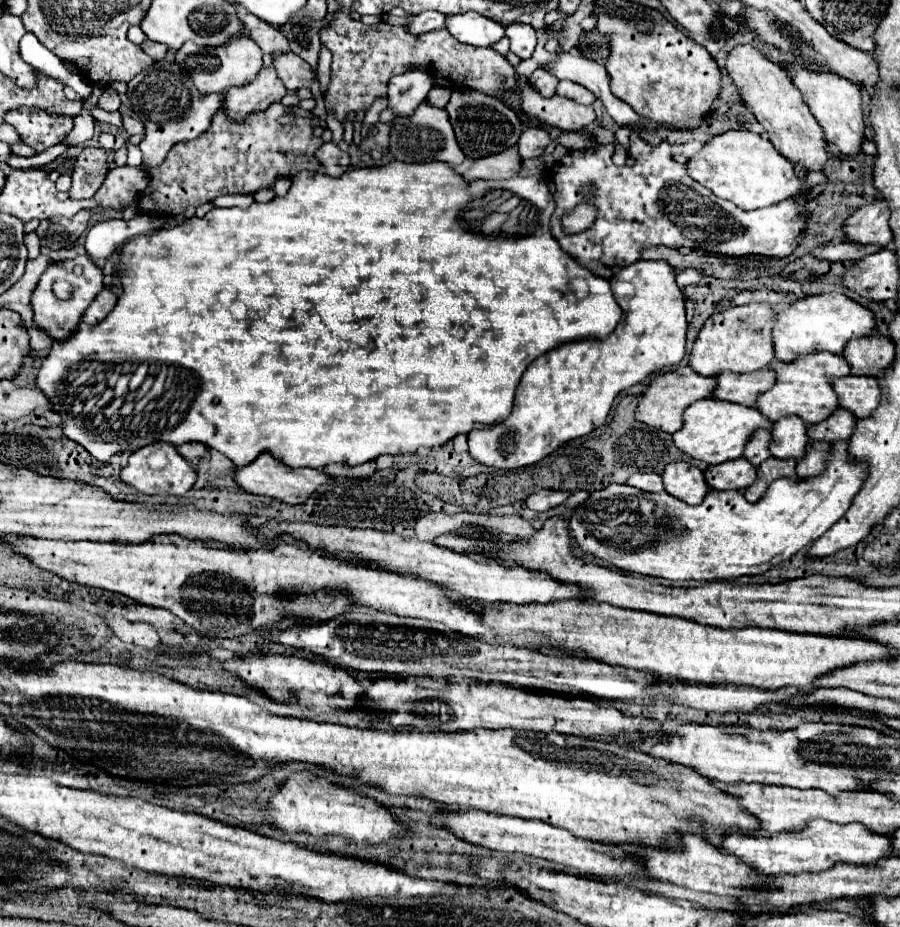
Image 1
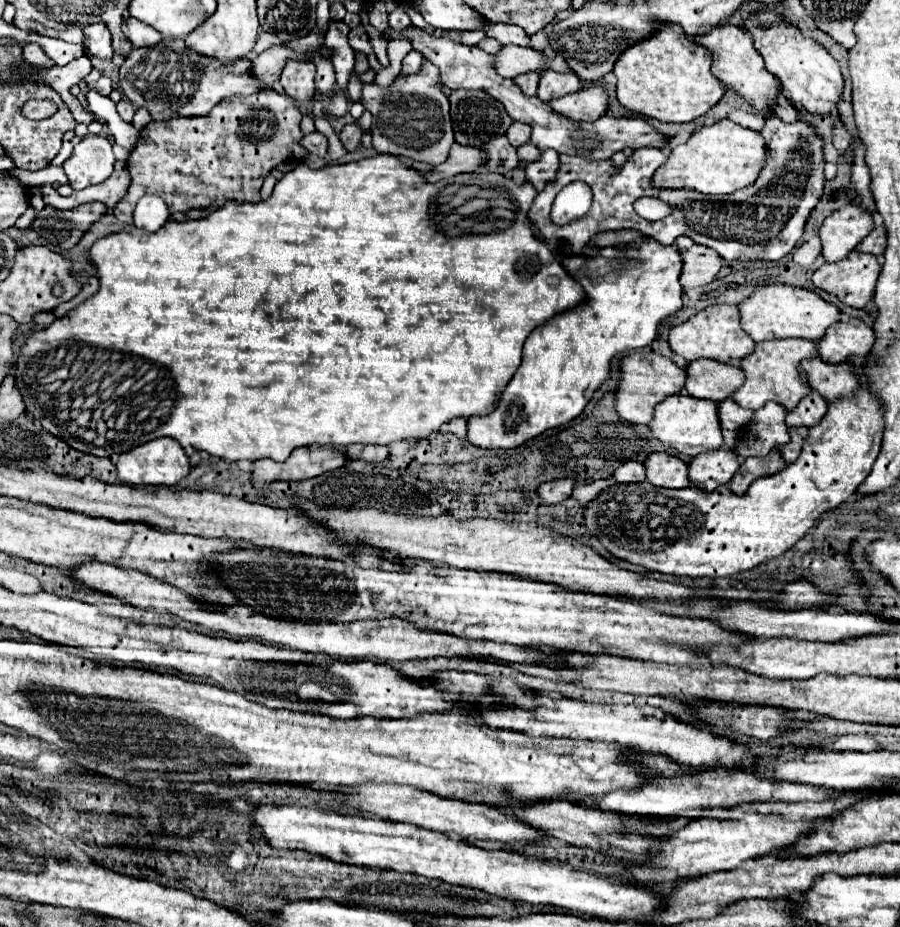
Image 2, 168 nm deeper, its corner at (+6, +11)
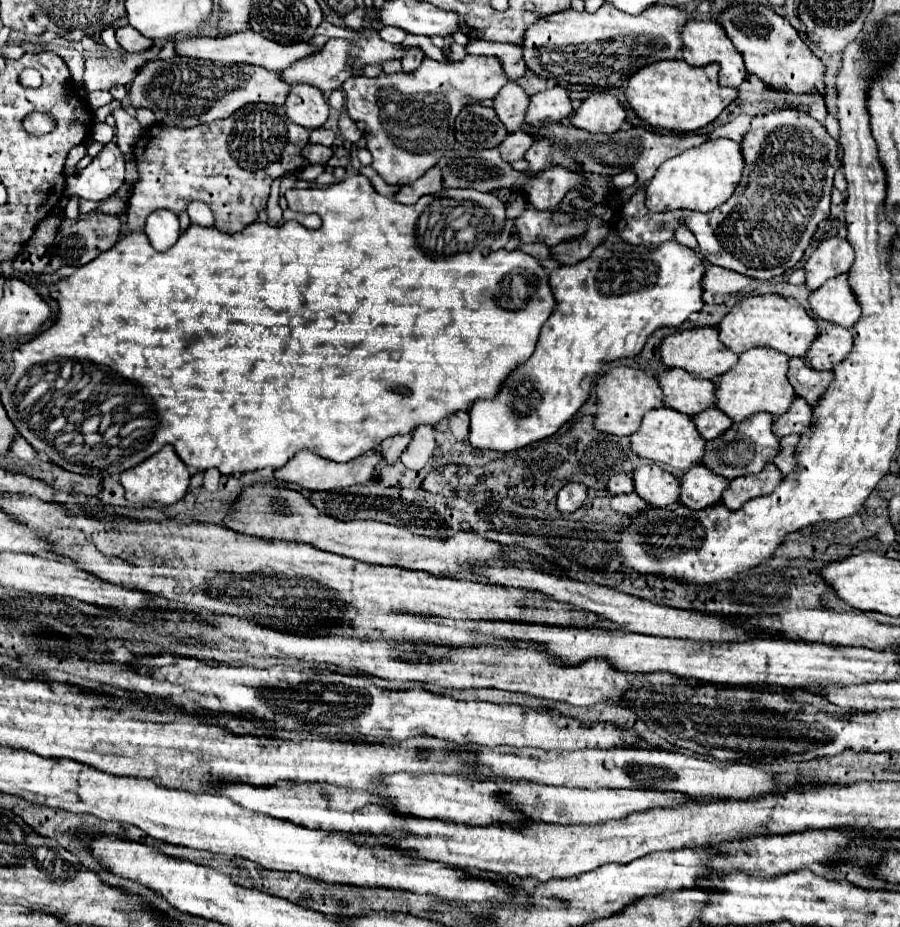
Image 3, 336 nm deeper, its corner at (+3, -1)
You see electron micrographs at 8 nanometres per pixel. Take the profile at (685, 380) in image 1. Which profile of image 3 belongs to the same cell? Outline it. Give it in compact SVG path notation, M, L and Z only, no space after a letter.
M613 367L609 369L597 383L597 403L599 403L599 411L595 417L595 427L603 433L611 433L611 435L633 435L639 425L641 425L641 417L645 417L647 411L663 407L663 393L659 387L659 381L651 375L647 375L641 369L633 369L633 367Z

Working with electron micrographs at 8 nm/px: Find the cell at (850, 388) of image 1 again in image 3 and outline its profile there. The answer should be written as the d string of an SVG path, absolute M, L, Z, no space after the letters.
M793 357L789 361L787 377L789 377L789 383L793 385L795 393L799 397L803 397L811 407L817 405L817 401L823 397L825 389L833 381L833 373L831 371L817 373L815 369L809 369L805 365L805 359L801 359L801 357Z

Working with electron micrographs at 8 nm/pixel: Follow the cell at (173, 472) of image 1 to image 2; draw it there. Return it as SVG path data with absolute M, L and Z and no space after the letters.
M160 437L146 445L140 445L138 449L132 449L130 453L122 453L116 469L118 469L118 479L126 485L172 487L190 473L190 463L178 441L174 441L172 437Z

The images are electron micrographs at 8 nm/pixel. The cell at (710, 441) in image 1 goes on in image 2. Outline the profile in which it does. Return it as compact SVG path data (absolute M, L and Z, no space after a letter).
M684 393L670 395L662 403L658 403L654 407L654 419L648 423L648 427L654 435L654 439L658 439L660 443L664 443L688 457L696 457L704 451L720 449L724 443L720 425L718 425L716 403L714 401L698 401L696 397L690 397Z

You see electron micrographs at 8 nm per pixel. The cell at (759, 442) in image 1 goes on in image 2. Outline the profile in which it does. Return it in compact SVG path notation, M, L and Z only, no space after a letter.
M724 399L718 403L718 419L720 419L724 443L728 449L730 447L734 449L734 445L738 441L738 429L740 429L740 425L746 425L746 421L750 419L750 413L754 413L754 411L742 409L732 399Z

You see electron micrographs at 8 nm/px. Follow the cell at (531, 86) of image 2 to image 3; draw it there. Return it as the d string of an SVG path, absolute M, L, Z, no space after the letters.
M507 83L505 89L501 89L493 101L493 109L497 111L497 117L505 123L509 133L523 127L525 109L529 107L529 95L517 83Z

